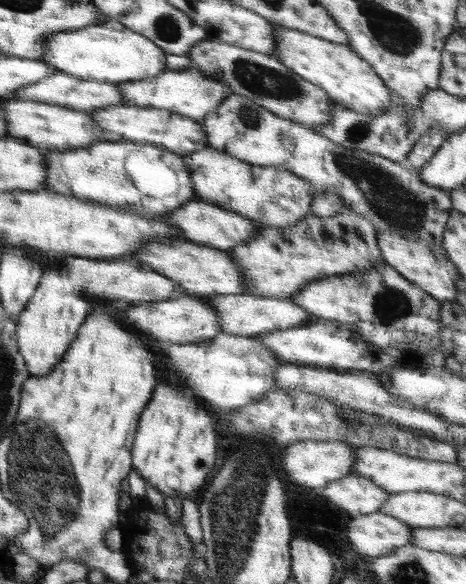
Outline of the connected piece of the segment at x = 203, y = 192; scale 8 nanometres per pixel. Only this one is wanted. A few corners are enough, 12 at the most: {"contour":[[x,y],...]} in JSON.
{"contour":[[211,147],[183,159],[195,199],[260,227],[310,214],[311,182]]}

